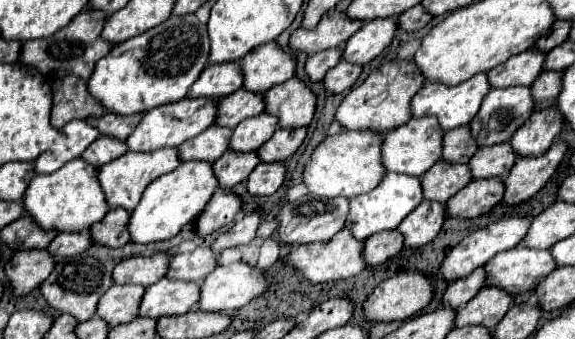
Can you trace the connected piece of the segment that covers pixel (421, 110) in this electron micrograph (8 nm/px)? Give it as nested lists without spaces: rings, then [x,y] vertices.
[[[479,73],[455,87],[445,87],[445,85],[435,85],[435,83],[425,83],[415,97],[411,99],[409,107],[411,107],[411,119],[419,119],[419,117],[427,117],[433,115],[437,117],[439,125],[443,131],[455,129],[455,127],[463,127],[467,125],[475,113],[479,111],[479,105],[483,101],[483,97],[489,93],[489,83],[487,83],[487,73]]]

